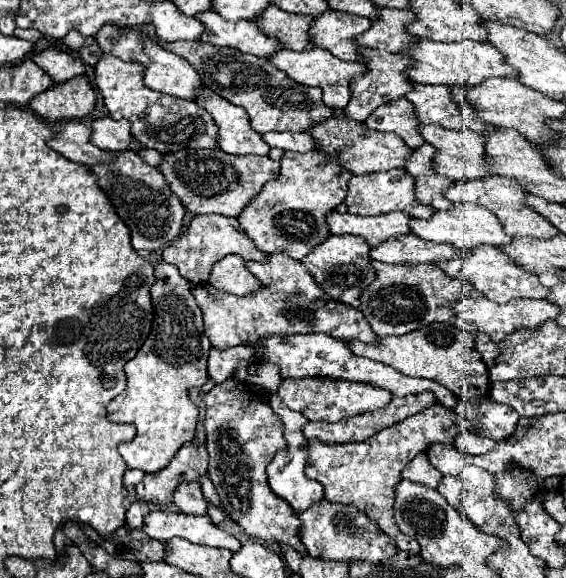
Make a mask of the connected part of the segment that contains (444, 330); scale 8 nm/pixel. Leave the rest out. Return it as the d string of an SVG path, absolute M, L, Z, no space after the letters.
M432 323L404 337L384 337L376 345L348 341L348 347L360 357L368 357L372 361L390 365L404 375L438 381L446 389L454 391L454 395L458 395L458 399L462 401L474 401L478 397L490 395L488 367L482 361L480 353L474 349L474 337L470 333L460 331L454 323Z

